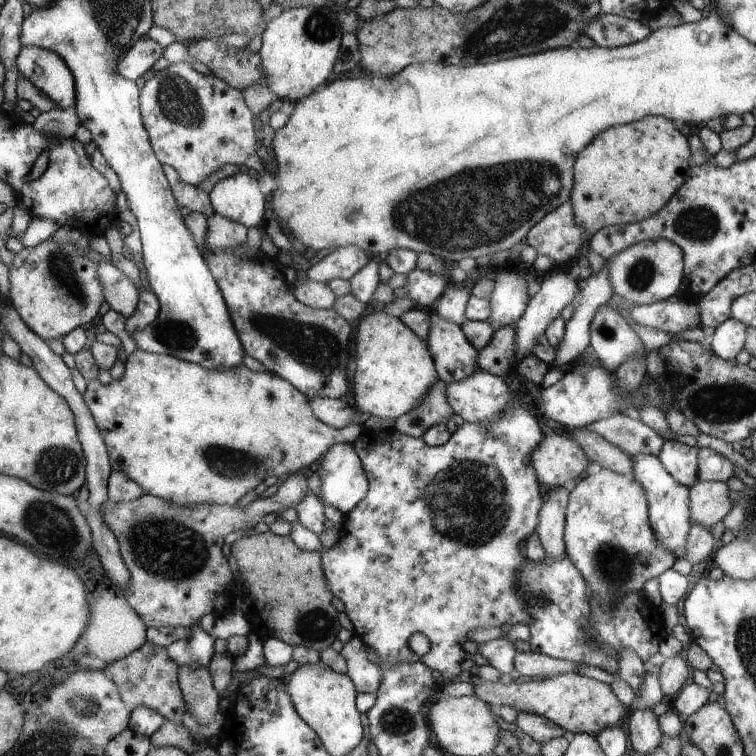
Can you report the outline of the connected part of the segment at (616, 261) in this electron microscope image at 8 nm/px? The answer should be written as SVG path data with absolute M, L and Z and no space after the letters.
M655 239L632 244L606 260L608 278L614 294L631 304L650 305L682 292L684 274L684 250L673 241Z

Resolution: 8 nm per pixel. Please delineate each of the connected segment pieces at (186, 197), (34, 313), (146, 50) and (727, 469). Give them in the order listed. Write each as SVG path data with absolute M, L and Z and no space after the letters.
M164 166L165 176L172 186L174 197L181 207L188 208L191 212L199 212L212 218L214 216L212 202L209 200L209 194L200 190L198 186L185 184L180 177L177 176L176 170L172 166Z
M46 240L37 246L25 247L14 256L9 267L8 298L15 312L36 336L44 341L62 339L66 334L80 326L92 322L104 302L104 288L98 278L98 266L92 258L86 256L87 248L78 248L74 242L54 242Z
M149 37L136 40L133 47L118 60L118 72L135 82L144 77L144 74L155 66L157 60L164 58L164 50L156 40Z
M701 448L697 457L697 482L722 481L727 482L732 477L736 477L734 464L724 456L716 454L714 450Z

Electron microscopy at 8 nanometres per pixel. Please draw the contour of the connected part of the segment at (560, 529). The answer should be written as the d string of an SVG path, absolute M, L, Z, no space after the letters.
M570 486L552 488L540 513L538 540L548 556L564 556L565 512L569 505Z

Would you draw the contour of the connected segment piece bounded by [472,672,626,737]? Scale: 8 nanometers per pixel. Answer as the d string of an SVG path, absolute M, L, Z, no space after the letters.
M576 672L562 673L552 677L538 678L536 680L520 679L513 681L511 684L502 684L502 682L485 682L479 678L475 678L472 684L474 694L478 700L484 700L486 704L512 706L518 712L528 712L529 714L536 714L537 716L544 716L553 724L560 726L562 730L566 731L569 736L574 736L578 733L585 733L596 737L600 732L604 732L608 726L614 728L618 726L620 718L624 716L624 706L622 702L614 696L611 686L603 684L601 681L593 680L584 674L576 674Z

